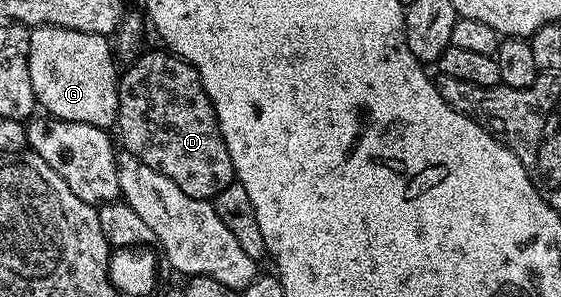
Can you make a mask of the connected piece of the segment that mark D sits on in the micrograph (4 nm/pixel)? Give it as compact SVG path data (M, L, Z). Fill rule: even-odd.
M166 49L158 50L144 50L128 66L132 67L119 76L118 142L121 147L123 142L122 150L126 154L137 157L142 163L149 165L149 169L169 177L169 181L173 181L173 185L177 185L181 193L194 199L214 200L215 195L221 193L221 189L225 189L230 183L236 182L236 178L233 161L221 137L211 98L205 93L199 72L194 67L190 67L185 60Z

